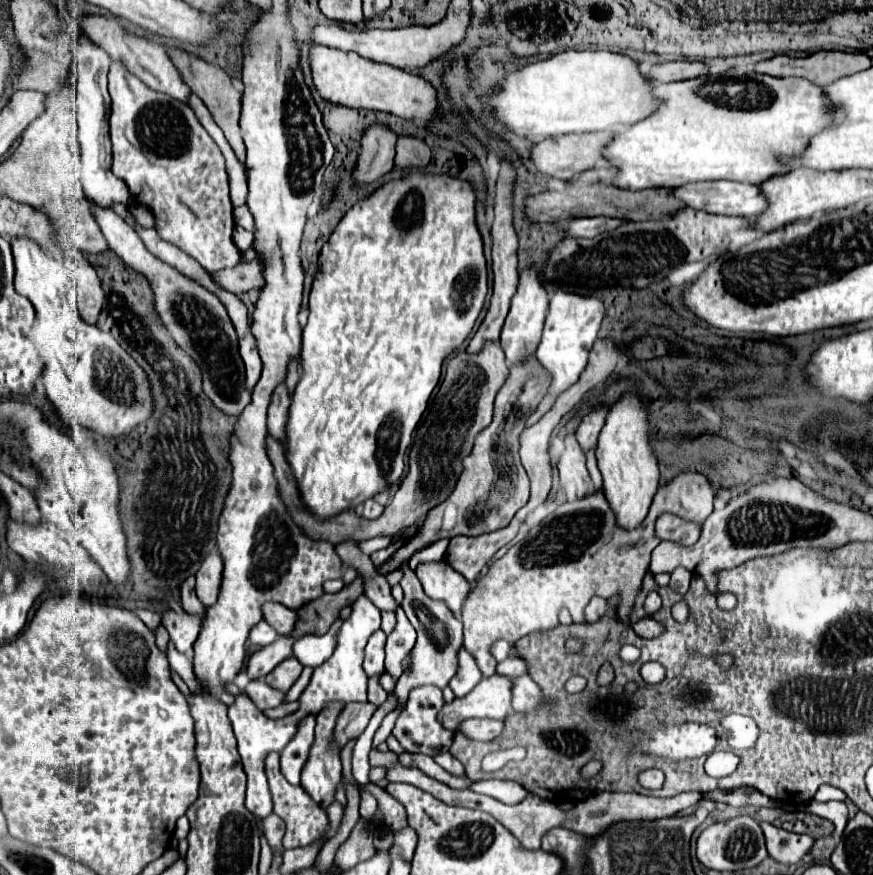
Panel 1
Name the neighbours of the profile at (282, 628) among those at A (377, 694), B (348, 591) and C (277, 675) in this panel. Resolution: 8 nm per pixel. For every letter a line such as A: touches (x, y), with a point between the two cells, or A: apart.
A: apart
B: touches (295, 624)
C: apart

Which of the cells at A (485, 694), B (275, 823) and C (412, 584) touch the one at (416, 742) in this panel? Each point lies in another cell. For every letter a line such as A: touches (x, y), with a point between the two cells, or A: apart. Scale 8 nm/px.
A: touches (441, 723)
B: apart
C: touches (422, 685)

